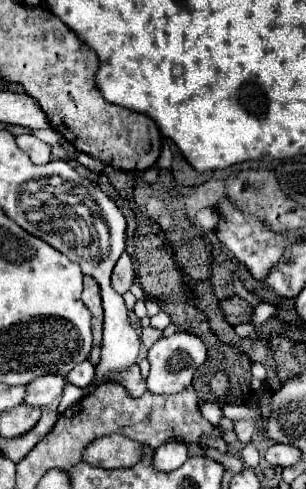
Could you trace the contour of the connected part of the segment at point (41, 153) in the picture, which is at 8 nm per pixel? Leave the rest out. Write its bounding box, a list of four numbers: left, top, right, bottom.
[17,134,51,164]

